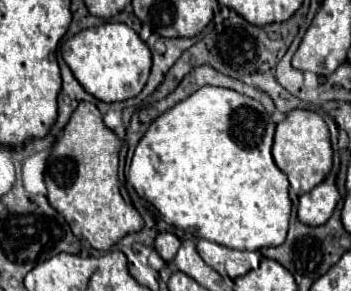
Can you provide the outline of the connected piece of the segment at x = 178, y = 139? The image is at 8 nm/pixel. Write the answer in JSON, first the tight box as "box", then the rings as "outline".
{"box":[126,86,292,250],"outline":[[[202,86],[198,88],[192,96],[188,96],[186,100],[178,102],[176,106],[172,106],[170,110],[166,110],[164,114],[160,114],[150,128],[146,130],[146,134],[142,136],[142,140],[136,146],[134,158],[132,158],[130,167],[126,175],[126,183],[136,190],[136,194],[144,200],[148,200],[152,206],[158,208],[158,212],[162,214],[164,222],[168,222],[170,226],[182,228],[184,232],[190,232],[198,238],[206,238],[210,242],[218,242],[222,246],[230,246],[234,250],[260,250],[264,246],[280,246],[286,240],[286,232],[288,232],[288,222],[290,222],[290,212],[292,212],[292,202],[288,196],[288,178],[286,174],[274,164],[272,158],[272,138],[274,138],[274,124],[272,118],[268,116],[268,112],[264,110],[264,106],[250,98],[244,96],[236,90],[230,88],[218,88],[218,86]]]}

